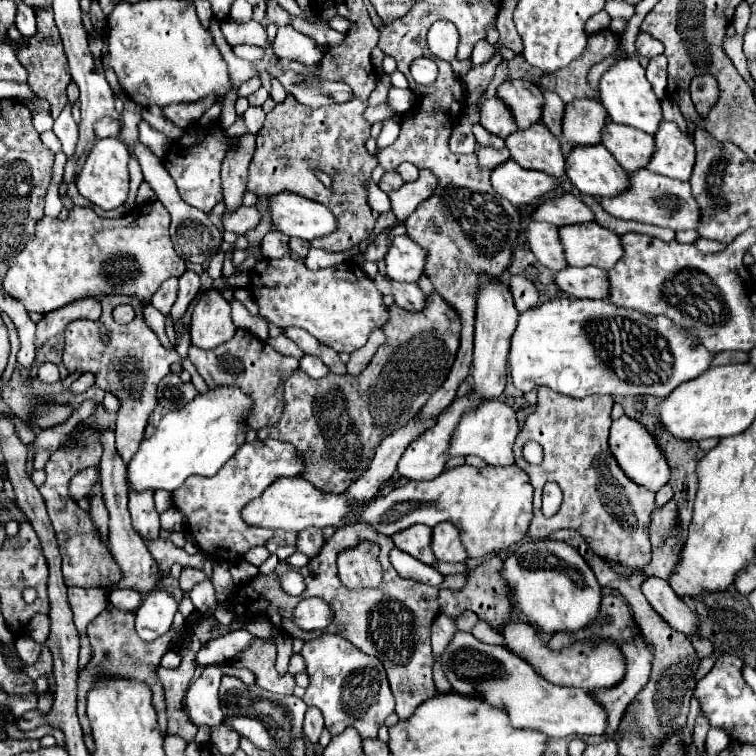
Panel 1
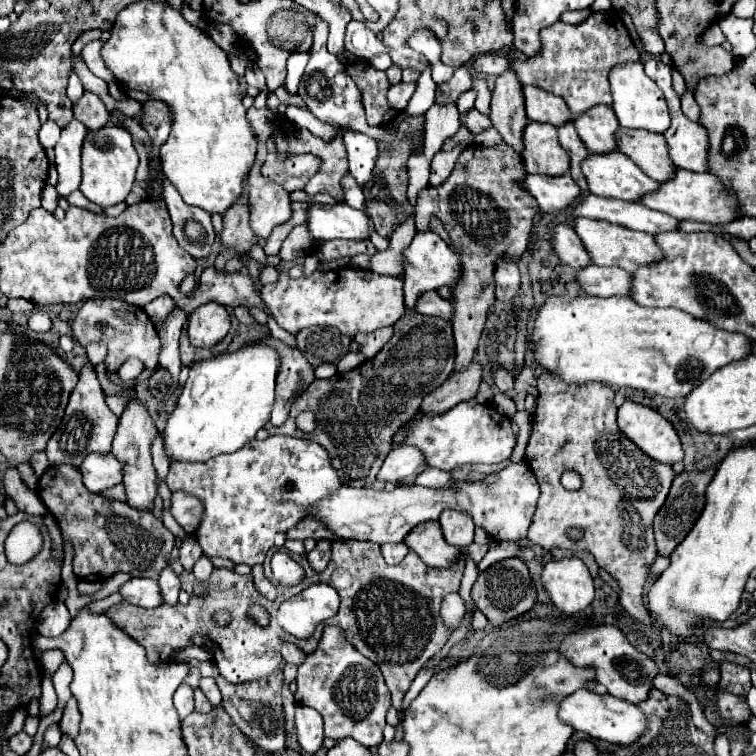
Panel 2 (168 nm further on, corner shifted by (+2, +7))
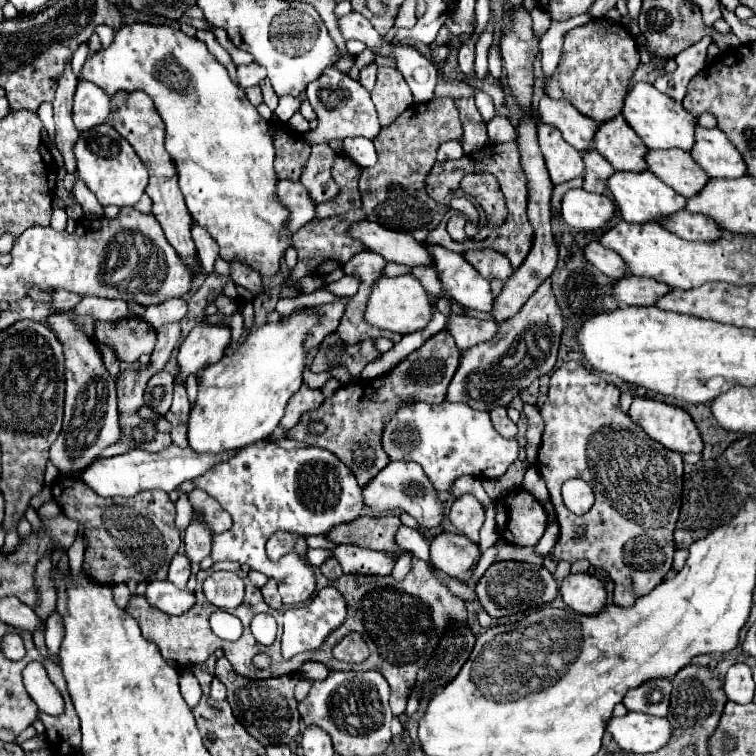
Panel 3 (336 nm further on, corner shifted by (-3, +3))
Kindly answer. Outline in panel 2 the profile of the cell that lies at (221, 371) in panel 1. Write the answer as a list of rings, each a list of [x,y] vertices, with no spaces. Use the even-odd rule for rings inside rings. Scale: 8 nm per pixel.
[[[275,338],[265,340],[269,340],[269,344],[273,344],[281,352],[281,372],[277,376],[275,404],[271,414],[271,424],[281,426],[287,420],[291,404],[297,398],[297,394],[301,394],[315,380],[315,372],[313,366],[305,360],[305,356],[301,356],[301,352],[291,350],[281,340]]]

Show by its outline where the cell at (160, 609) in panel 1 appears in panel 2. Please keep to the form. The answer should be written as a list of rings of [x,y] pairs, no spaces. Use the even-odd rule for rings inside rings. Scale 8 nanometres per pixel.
[[[171,566],[163,568],[163,572],[159,576],[159,586],[161,586],[161,594],[163,594],[165,602],[167,604],[175,604],[181,586],[179,586],[179,576],[173,572]]]

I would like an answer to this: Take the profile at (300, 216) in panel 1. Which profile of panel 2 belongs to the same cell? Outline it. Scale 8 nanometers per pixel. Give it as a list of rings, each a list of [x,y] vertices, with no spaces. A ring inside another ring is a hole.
[[[345,202],[333,206],[311,204],[307,212],[309,232],[317,240],[369,240],[371,238],[371,224],[369,218]]]

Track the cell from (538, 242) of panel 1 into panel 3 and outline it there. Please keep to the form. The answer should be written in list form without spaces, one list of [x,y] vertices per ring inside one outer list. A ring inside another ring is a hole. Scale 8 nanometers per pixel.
[[[598,242],[586,244],[584,256],[586,256],[586,262],[590,262],[590,264],[592,264],[594,268],[598,268],[602,274],[606,274],[606,276],[610,276],[610,278],[614,278],[614,280],[626,276],[626,272],[628,272],[626,264],[622,264],[622,258],[620,258],[616,252],[600,246]]]

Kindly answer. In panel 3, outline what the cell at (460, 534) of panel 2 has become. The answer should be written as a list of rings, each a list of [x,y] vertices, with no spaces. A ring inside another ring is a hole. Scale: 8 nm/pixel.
[[[466,494],[462,498],[456,498],[448,516],[460,534],[468,536],[472,542],[478,542],[478,532],[484,524],[484,510],[474,496]]]

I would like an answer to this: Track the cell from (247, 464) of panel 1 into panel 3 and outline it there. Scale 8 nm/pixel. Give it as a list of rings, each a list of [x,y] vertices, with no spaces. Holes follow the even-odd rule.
[[[260,440],[258,444],[248,444],[246,448],[238,450],[230,460],[218,462],[206,474],[192,480],[194,488],[208,492],[218,504],[232,516],[232,528],[228,532],[216,534],[212,538],[212,560],[222,562],[238,562],[248,564],[252,570],[258,570],[266,576],[272,576],[278,582],[280,596],[284,604],[300,604],[314,592],[314,572],[302,557],[295,552],[295,557],[282,558],[278,564],[270,562],[266,556],[266,542],[278,530],[290,530],[296,534],[324,534],[332,526],[354,520],[360,516],[362,510],[362,488],[358,486],[352,472],[328,450],[322,448],[294,448],[286,450],[270,440]]]

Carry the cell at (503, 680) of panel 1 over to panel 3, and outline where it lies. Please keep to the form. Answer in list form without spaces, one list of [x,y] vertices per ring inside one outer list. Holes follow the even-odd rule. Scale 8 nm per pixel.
[[[628,712],[626,716],[612,716],[606,722],[606,732],[622,750],[646,754],[660,750],[670,740],[672,728],[666,718]]]

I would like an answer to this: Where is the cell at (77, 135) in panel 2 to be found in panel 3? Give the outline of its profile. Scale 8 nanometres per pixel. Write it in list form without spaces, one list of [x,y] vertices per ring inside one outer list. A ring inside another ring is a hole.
[[[74,172],[74,188],[72,188],[72,194],[76,196],[78,204],[82,206],[84,214],[88,218],[100,218],[102,216],[102,206],[98,204],[96,196],[86,188],[86,184],[82,184],[82,178],[78,178],[76,172]]]

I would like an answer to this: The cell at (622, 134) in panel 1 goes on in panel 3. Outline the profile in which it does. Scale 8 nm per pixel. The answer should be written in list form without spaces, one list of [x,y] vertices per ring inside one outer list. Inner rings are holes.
[[[648,150],[646,164],[652,174],[656,174],[664,184],[678,190],[686,198],[698,194],[708,182],[706,172],[692,160],[690,152],[686,150]]]

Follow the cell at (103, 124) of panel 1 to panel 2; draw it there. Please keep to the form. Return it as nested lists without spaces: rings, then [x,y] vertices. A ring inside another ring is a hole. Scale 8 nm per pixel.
[[[83,92],[83,96],[73,104],[73,116],[83,122],[89,130],[97,130],[107,124],[109,112],[103,104],[103,100],[93,92]]]

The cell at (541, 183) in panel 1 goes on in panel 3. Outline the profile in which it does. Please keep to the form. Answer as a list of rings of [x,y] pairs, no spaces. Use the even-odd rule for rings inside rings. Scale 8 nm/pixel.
[[[572,188],[562,196],[562,218],[578,230],[600,230],[614,214],[614,204],[606,194],[590,194]]]

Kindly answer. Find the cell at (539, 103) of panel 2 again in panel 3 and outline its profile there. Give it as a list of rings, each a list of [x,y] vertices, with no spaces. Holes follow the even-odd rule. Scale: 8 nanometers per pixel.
[[[542,96],[538,104],[538,116],[540,116],[540,122],[546,122],[558,128],[564,140],[572,144],[576,150],[582,152],[592,148],[592,138],[598,128],[598,122],[580,114],[570,102]]]

